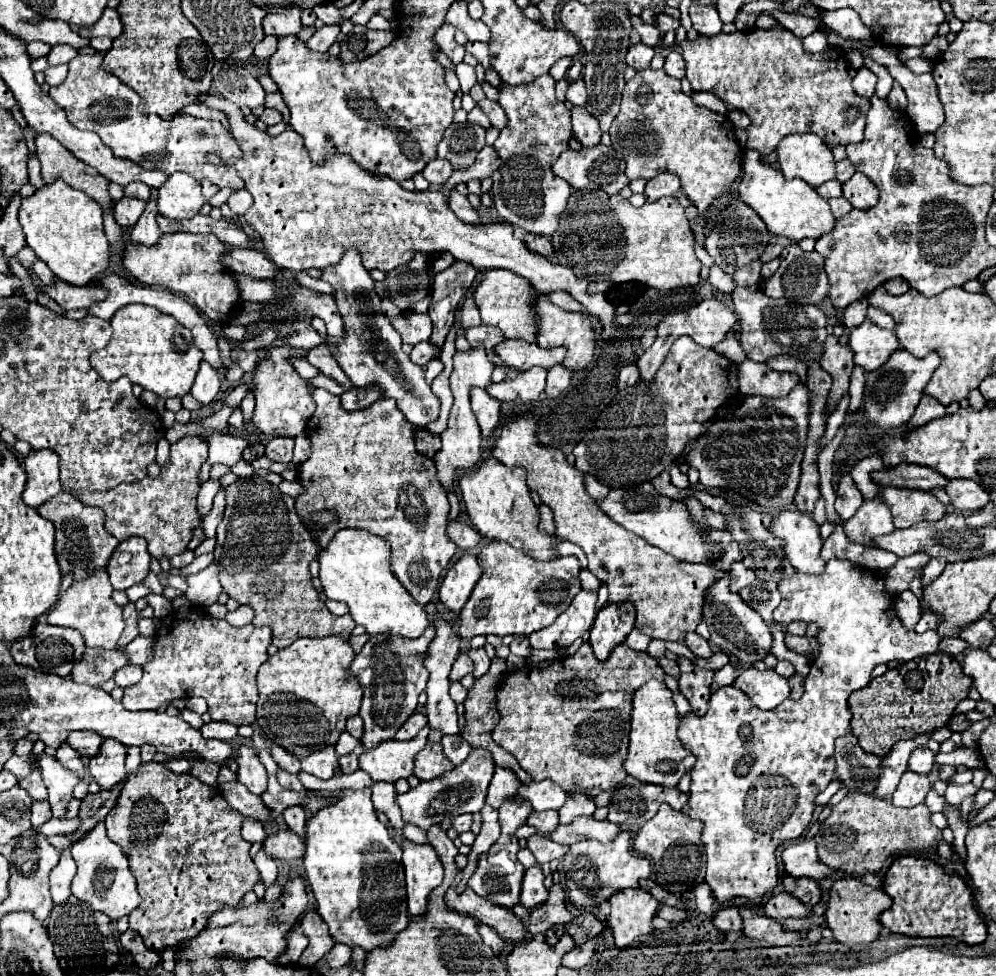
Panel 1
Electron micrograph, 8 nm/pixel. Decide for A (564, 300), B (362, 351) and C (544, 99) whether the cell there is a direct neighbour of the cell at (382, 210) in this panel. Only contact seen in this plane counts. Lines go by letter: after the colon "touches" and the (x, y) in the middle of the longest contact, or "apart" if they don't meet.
A: touches (570, 294)
B: touches (344, 255)
C: touches (511, 225)

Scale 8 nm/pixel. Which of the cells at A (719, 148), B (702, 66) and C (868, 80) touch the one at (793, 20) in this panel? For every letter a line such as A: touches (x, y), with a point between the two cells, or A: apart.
A: apart
B: touches (789, 30)
C: apart

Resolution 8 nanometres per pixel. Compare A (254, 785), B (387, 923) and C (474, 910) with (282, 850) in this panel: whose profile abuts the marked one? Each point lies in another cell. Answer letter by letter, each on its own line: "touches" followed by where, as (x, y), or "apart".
A: apart
B: touches (304, 849)
C: apart

